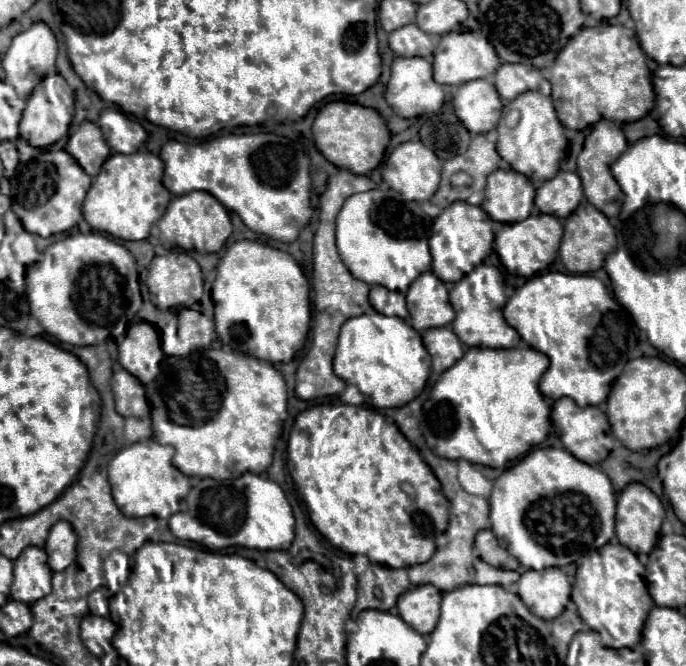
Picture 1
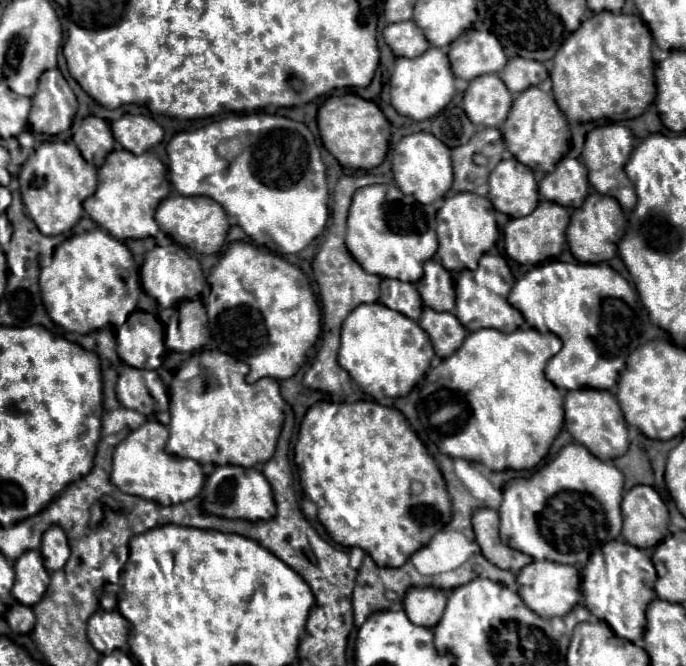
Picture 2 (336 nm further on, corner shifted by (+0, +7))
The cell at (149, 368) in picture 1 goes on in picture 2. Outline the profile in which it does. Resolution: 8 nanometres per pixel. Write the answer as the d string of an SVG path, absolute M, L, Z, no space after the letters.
M135 311L117 331L119 357L137 369L157 369L165 355L165 331L155 315Z

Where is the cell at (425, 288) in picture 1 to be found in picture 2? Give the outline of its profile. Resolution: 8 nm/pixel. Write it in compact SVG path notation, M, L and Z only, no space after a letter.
M435 259L425 263L423 277L415 283L423 303L437 311L453 311L455 307L455 289L451 273Z

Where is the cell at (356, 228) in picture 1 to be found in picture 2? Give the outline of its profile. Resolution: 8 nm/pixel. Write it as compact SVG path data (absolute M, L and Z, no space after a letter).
M389 185L357 189L347 219L347 249L367 273L417 283L423 275L423 263L435 255L439 245L435 235L437 209L415 201L411 195L405 195L405 203L395 203L387 195Z

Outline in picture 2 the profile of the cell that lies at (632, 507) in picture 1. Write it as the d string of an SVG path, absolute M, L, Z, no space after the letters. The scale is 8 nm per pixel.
M637 485L625 493L621 503L623 537L639 549L659 545L667 535L669 511L653 487Z

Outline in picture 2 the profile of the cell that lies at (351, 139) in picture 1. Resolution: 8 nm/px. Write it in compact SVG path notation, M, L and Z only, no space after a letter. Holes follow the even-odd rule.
M353 93L333 95L319 107L317 123L319 123L319 133L321 133L325 149L343 167L373 169L383 163L387 149L389 149L391 125L373 101L367 101L367 99L353 95ZM349 101L355 101L355 103L349 103Z

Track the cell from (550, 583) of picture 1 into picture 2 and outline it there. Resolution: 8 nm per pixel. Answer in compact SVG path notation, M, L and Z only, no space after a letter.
M533 561L527 567L523 567L517 575L519 585L519 597L533 609L539 617L551 619L551 617L563 617L567 615L581 597L581 573L573 565L557 565L553 561Z

